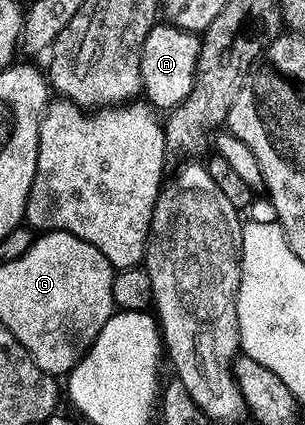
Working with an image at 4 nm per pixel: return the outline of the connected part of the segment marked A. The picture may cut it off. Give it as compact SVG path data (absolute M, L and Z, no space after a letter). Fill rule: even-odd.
M174 23L166 24L155 25L144 35L143 50L138 50L137 62L143 80L142 92L148 97L146 100L156 110L170 111L189 96L195 85L197 66L201 61L201 41L194 32L180 29Z

